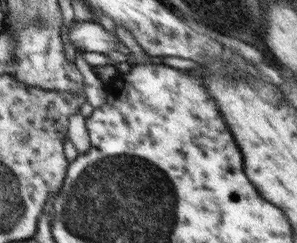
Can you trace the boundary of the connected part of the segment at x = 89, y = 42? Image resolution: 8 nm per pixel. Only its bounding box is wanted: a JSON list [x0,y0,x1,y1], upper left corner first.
[68,21,119,55]

